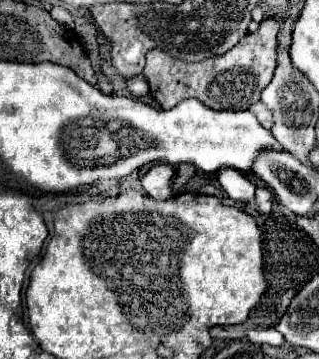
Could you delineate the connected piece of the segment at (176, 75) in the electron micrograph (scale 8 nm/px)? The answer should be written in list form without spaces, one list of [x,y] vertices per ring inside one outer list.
[[[272,17],[264,19],[254,33],[246,33],[236,47],[226,55],[206,59],[200,63],[186,63],[174,59],[162,49],[152,49],[146,53],[144,77],[150,83],[150,91],[162,109],[172,109],[184,99],[198,99],[206,107],[216,111],[242,111],[260,101],[260,91],[270,83],[276,69],[276,37],[280,23]]]

